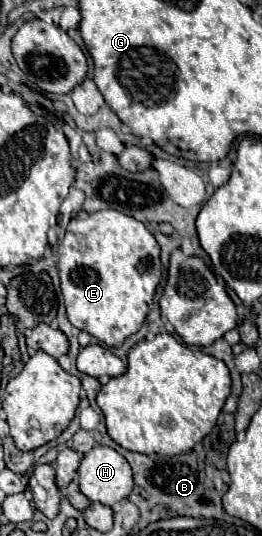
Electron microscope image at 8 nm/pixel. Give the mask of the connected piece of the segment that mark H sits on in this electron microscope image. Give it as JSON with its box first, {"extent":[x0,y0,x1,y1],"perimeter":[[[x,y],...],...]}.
{"extent":[77,445,133,507],"perimeter":[[[97,445],[77,469],[79,489],[91,503],[113,507],[127,499],[133,489],[133,473],[129,463],[111,447]]]}

